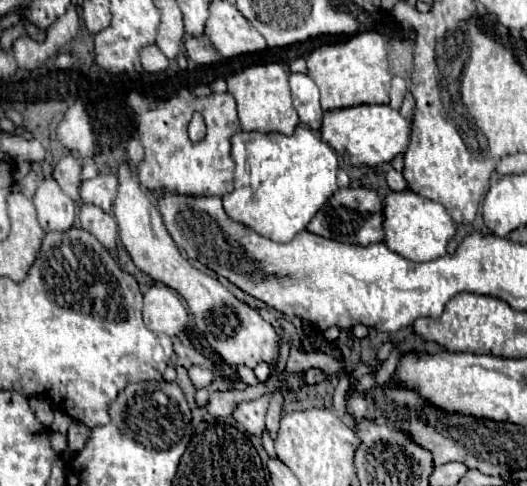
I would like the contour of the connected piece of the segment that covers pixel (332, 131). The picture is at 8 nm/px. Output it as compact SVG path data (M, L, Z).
M359 105L327 111L321 125L321 137L337 151L345 165L375 167L381 163L389 163L397 155L403 155L407 151L411 137L411 121L401 117L401 113L391 109L389 105Z

